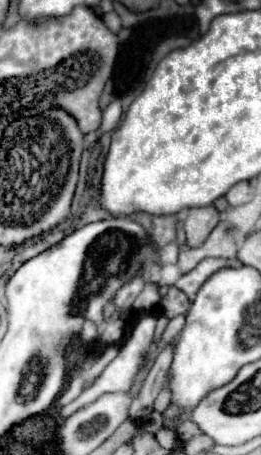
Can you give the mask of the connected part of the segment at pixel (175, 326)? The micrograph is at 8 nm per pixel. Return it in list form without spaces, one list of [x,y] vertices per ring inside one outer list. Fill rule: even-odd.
[[[179,315],[179,317],[171,319],[169,325],[167,325],[167,329],[165,329],[165,333],[163,333],[163,339],[161,339],[161,343],[159,343],[159,349],[163,349],[163,345],[165,345],[167,341],[175,339],[175,337],[181,333],[183,327],[185,327],[185,315]]]

